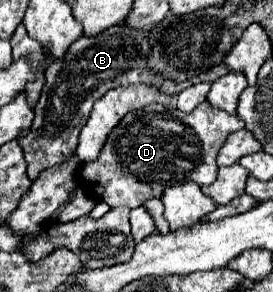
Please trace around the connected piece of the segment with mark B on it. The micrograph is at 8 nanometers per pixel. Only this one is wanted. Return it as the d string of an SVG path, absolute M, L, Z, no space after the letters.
M114 26L100 32L94 38L88 36L78 38L68 48L62 60L48 66L42 98L34 110L32 130L28 136L18 140L18 144L24 150L24 158L28 162L28 176L32 180L42 170L52 168L54 164L62 164L66 162L66 158L74 156L78 134L84 128L94 102L102 98L108 90L130 84L150 84L150 86L158 84L160 90L164 92L164 78L150 72L146 62L148 54L150 44L144 36L144 30Z

